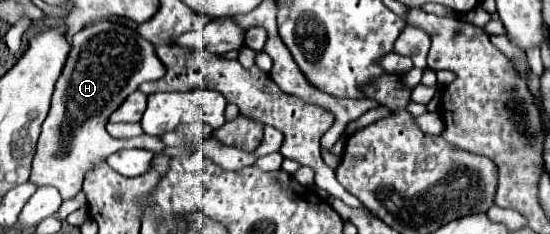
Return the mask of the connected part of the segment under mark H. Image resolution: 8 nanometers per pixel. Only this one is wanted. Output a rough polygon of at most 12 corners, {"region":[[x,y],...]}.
{"region":[[119,21],[71,37],[29,181],[63,199],[121,149],[109,115],[165,67]]}

